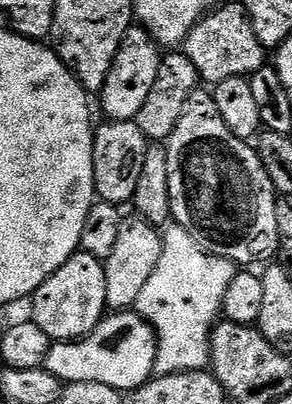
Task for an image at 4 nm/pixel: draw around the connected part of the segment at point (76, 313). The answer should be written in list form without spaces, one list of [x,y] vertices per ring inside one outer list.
[[[74,253],[51,279],[47,279],[31,298],[31,320],[49,336],[50,342],[77,341],[95,331],[107,313],[107,275],[104,264],[91,255]]]

